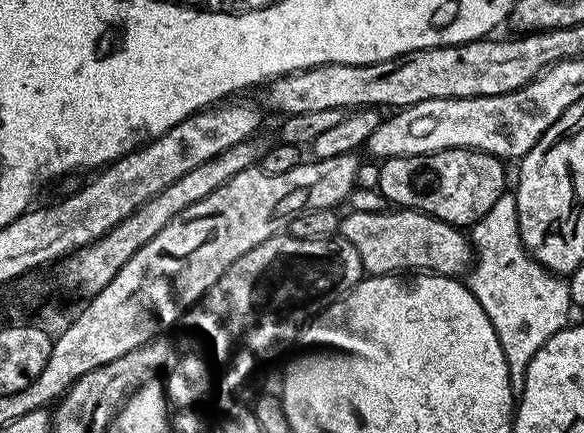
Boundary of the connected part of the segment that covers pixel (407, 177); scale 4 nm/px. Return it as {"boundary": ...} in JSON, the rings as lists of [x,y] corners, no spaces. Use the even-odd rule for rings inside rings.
{"boundary":[[[446,148],[430,156],[392,156],[379,168],[378,190],[392,205],[424,212],[464,230],[476,224],[508,191],[504,161],[471,148]]]}

